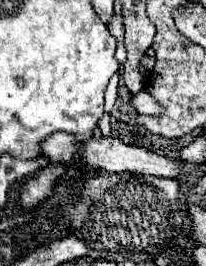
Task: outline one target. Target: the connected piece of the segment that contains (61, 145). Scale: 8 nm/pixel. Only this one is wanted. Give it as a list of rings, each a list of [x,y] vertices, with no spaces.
[[[57,132],[57,134],[49,136],[43,142],[41,148],[43,148],[45,156],[49,156],[51,160],[57,160],[57,162],[69,162],[69,160],[73,160],[73,156],[79,150],[75,138],[71,134],[65,134],[65,132]]]

